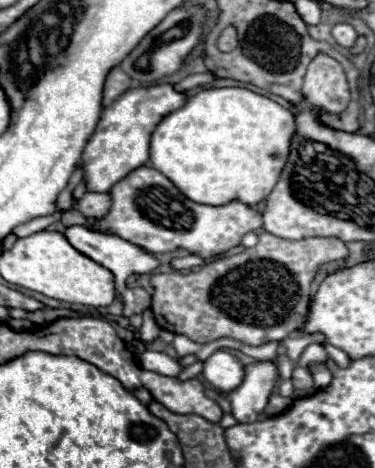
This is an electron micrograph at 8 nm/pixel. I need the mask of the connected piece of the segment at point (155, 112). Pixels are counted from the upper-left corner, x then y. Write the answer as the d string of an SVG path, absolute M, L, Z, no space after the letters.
M160 84L148 88L132 88L124 92L112 106L104 108L96 130L82 152L80 164L86 180L86 192L108 192L126 174L148 164L148 144L154 128L164 116L182 108L184 102L184 94L176 92L170 84Z

